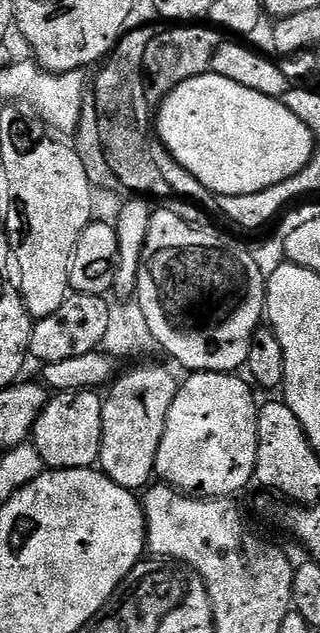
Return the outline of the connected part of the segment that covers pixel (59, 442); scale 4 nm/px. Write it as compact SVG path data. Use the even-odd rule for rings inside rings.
M98 392L55 393L43 408L33 430L33 444L44 466L53 469L90 469L99 460L103 438L103 402Z

